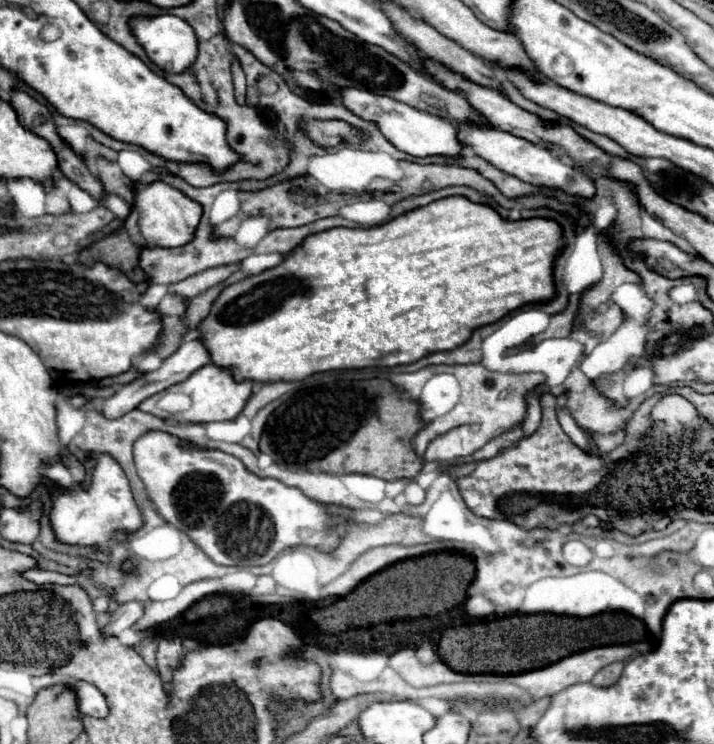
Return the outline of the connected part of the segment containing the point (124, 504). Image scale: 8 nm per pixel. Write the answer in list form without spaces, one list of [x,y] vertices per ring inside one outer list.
[[[107,454],[97,456],[97,464],[93,468],[93,484],[79,492],[65,492],[57,496],[51,510],[51,526],[61,542],[83,546],[91,544],[99,546],[101,550],[111,550],[113,530],[137,530],[141,526],[141,514],[133,502],[129,482],[121,466]]]

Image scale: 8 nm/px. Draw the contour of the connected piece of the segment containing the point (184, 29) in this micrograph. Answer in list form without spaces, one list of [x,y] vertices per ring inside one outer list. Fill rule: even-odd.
[[[159,14],[159,16],[135,16],[129,18],[129,30],[149,56],[153,64],[157,64],[161,70],[167,74],[179,74],[191,68],[197,56],[197,38],[193,28],[183,20],[173,14]]]

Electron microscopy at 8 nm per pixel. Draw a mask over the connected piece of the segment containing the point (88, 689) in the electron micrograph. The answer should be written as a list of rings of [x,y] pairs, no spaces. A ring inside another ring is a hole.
[[[69,680],[69,684],[75,690],[81,714],[93,716],[93,718],[105,718],[109,714],[109,704],[107,704],[105,696],[101,696],[97,686],[83,682],[83,680]]]

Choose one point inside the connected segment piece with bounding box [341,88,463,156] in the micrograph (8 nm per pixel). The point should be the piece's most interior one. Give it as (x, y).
(418, 133)

